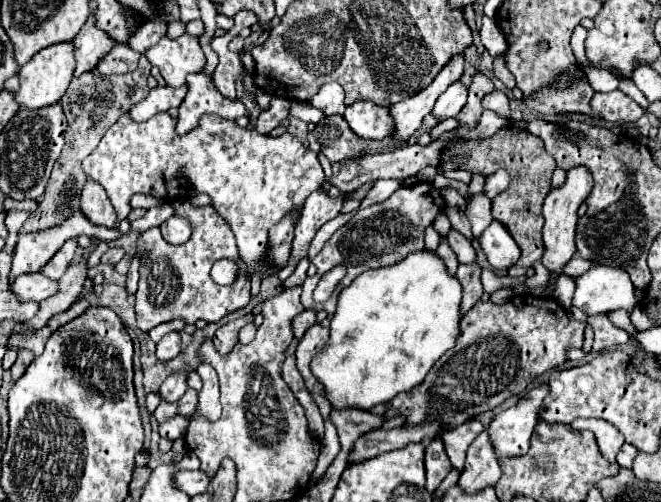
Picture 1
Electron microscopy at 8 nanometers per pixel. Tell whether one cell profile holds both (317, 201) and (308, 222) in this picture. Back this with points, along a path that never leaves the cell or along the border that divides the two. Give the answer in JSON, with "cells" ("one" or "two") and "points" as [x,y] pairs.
{"cells":"one","points":[[311,212]]}

